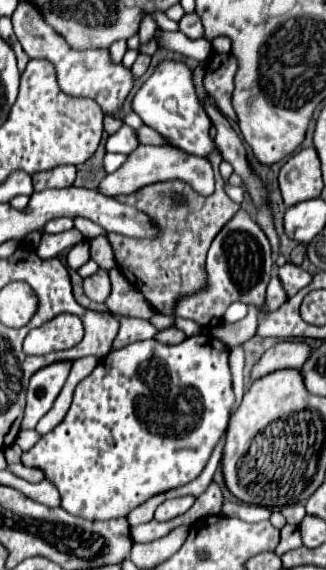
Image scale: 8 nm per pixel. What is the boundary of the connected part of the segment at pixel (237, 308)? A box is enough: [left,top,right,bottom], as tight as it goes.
[224,302,246,322]

